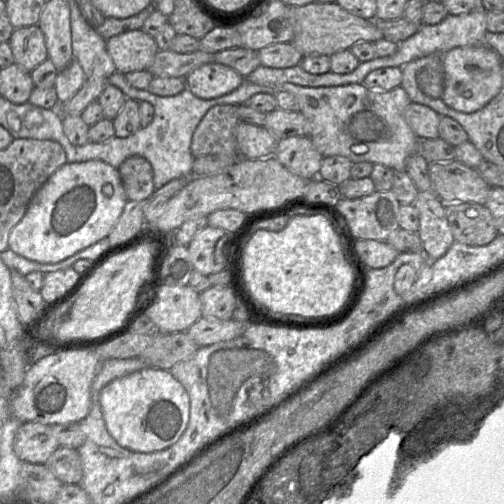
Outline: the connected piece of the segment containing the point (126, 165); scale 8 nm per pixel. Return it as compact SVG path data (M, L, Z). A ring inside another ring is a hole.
M134 155L118 167L127 200L141 202L155 191L153 169L143 157Z

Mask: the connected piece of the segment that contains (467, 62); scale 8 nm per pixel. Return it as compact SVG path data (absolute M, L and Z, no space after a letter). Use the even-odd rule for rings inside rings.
M462 46L443 54L444 91L442 101L450 108L473 113L485 107L502 88L502 58L489 46Z

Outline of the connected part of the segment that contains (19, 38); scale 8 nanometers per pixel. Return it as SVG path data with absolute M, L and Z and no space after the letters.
M38 25L15 28L8 43L14 63L28 72L48 59L45 37Z

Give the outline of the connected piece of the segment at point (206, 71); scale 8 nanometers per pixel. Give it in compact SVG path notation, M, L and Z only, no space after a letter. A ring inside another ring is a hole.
M216 62L202 64L185 77L186 87L205 100L232 92L244 79L235 69Z

